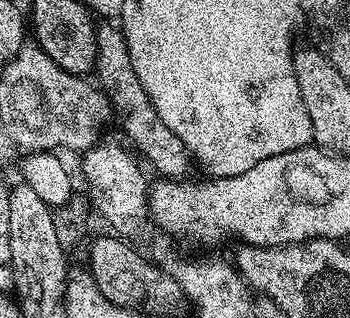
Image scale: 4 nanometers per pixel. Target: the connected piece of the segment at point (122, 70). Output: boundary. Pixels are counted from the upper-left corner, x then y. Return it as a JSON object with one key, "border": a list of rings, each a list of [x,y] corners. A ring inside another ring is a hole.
{"border":[[[103,22],[96,27],[97,58],[95,59],[94,75],[99,75],[98,87],[104,96],[111,101],[111,107],[116,117],[123,119],[123,132],[131,139],[130,147],[144,161],[148,160],[159,171],[158,175],[163,178],[183,178],[188,175],[187,167],[192,167],[193,161],[190,152],[161,122],[161,118],[153,110],[141,82],[137,78],[137,70],[133,70],[133,62],[129,58],[129,46],[123,37],[122,27],[115,28],[111,22]]]}

